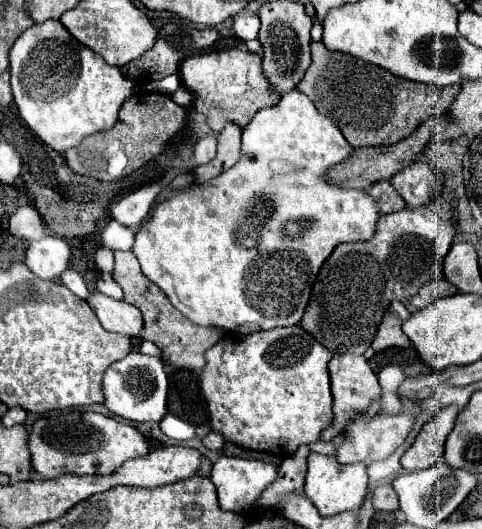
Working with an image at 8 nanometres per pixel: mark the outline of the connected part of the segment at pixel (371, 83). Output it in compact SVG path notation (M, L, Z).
M312 43L312 65L308 67L304 79L298 83L298 89L306 93L318 111L332 119L340 131L344 133L346 141L352 147L376 147L376 145L394 145L400 139L408 137L422 121L426 121L432 115L442 115L448 111L448 107L454 103L460 85L448 85L448 87L438 87L438 85L426 85L426 83L416 83L408 81L402 77L392 75L390 71L384 71L378 65L364 63L358 57L346 55L346 53L330 53L322 43Z

